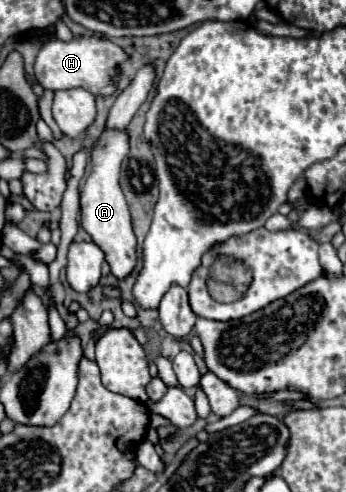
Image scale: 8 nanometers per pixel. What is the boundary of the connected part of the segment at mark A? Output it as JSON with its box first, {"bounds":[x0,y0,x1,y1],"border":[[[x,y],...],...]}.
{"bounds":[80,129,136,279],"border":[[[104,129],[98,141],[92,145],[90,161],[92,171],[80,191],[80,227],[92,237],[92,241],[104,251],[106,261],[116,279],[126,277],[136,265],[136,235],[132,235],[132,221],[126,199],[118,185],[120,165],[130,151],[130,137],[126,129]]]}

